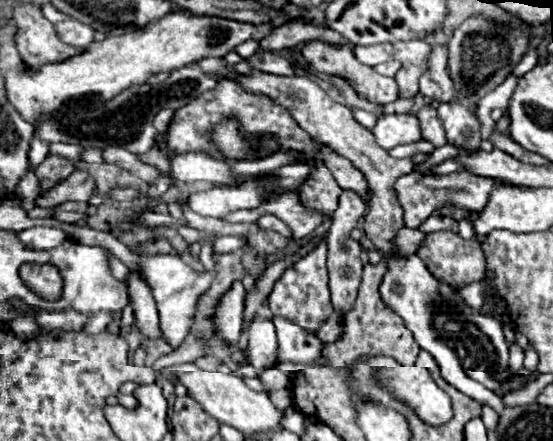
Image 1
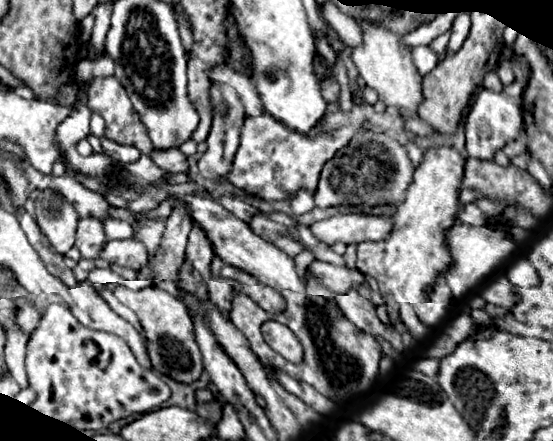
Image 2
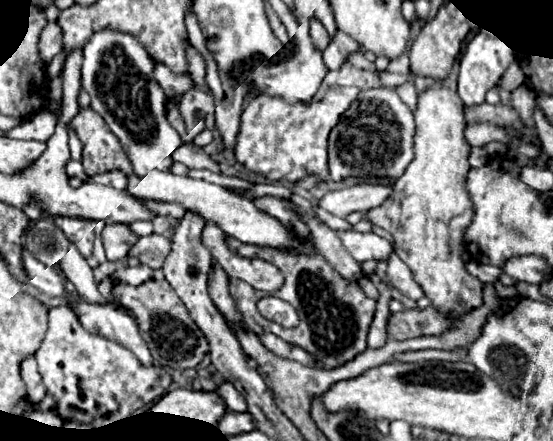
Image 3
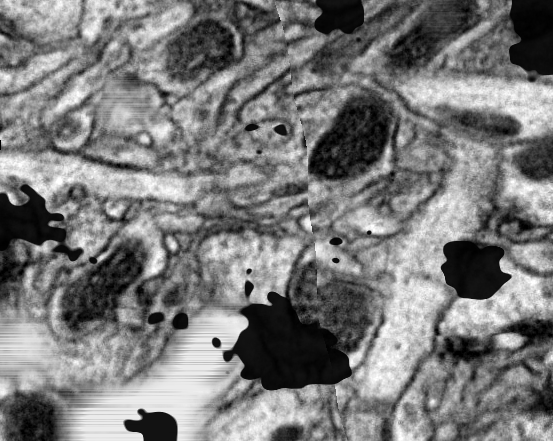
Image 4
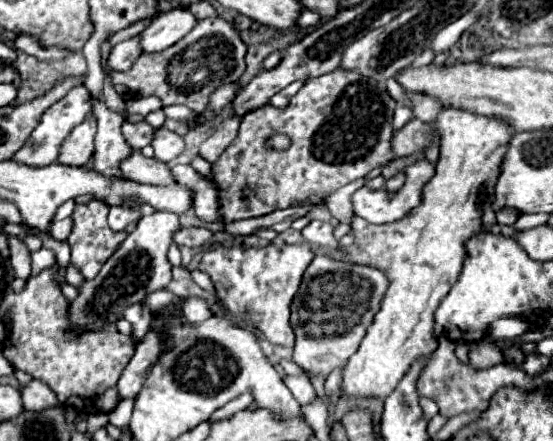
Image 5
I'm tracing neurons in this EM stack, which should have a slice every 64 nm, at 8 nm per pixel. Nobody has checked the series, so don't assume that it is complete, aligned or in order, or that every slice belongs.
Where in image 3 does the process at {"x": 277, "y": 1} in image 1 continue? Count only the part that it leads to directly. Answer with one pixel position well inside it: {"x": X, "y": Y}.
{"x": 231, "y": 422}

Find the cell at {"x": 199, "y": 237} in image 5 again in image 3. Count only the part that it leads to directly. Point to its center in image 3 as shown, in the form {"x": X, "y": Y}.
{"x": 194, "y": 156}

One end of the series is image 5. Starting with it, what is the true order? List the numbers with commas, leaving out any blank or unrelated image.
5, 4, 3, 2, 1

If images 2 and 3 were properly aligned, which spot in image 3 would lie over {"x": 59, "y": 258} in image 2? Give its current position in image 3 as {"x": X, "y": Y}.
{"x": 84, "y": 263}

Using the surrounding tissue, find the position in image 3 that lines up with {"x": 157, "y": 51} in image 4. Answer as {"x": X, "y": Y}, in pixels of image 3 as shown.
{"x": 129, "y": 317}

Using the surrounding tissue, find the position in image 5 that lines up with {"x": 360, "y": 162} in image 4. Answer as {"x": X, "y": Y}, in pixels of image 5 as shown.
{"x": 357, "y": 149}

